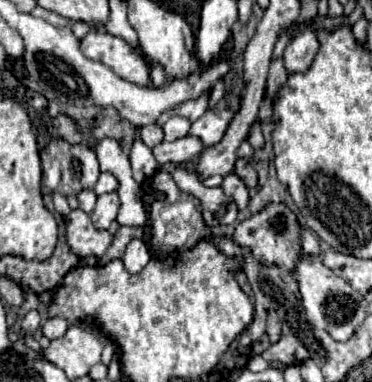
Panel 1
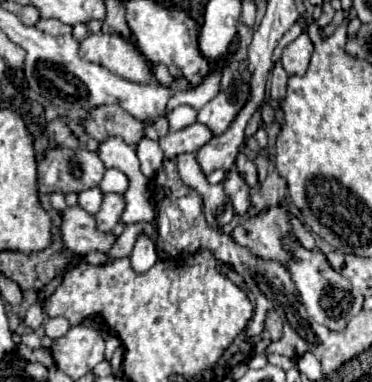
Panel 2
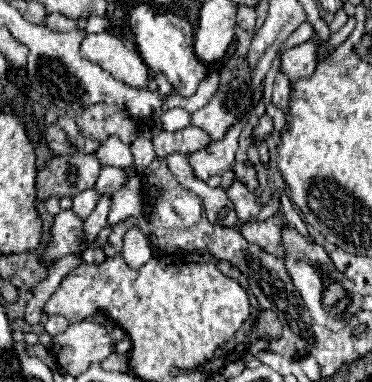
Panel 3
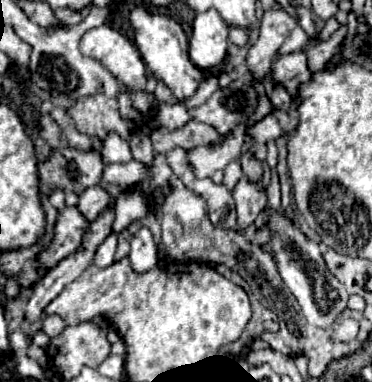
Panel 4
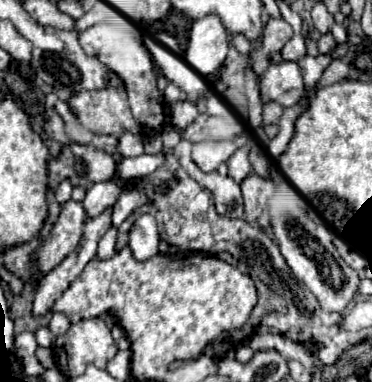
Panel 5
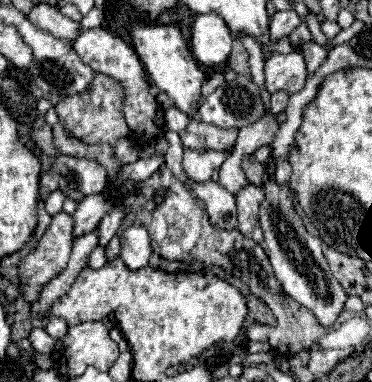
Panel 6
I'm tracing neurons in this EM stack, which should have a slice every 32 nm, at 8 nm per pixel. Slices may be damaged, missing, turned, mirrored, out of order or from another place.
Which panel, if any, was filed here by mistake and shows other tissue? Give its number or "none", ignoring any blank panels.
none

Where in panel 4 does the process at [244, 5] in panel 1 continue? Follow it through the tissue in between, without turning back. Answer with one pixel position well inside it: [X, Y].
[238, 35]

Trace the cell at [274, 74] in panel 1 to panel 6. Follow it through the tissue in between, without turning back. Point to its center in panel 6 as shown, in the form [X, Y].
[281, 99]

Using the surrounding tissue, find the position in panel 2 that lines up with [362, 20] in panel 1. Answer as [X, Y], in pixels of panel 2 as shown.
[355, 24]

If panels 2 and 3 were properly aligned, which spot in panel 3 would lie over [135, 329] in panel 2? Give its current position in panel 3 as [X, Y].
[138, 323]

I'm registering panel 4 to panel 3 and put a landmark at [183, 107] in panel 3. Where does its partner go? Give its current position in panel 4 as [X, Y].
[182, 104]

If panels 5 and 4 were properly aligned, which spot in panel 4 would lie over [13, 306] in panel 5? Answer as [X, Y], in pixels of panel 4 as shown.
[7, 308]

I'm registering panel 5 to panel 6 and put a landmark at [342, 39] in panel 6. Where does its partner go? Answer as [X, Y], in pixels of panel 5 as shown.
[336, 55]

